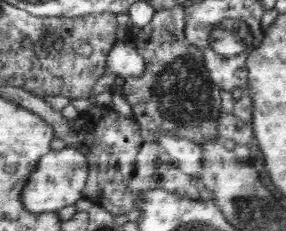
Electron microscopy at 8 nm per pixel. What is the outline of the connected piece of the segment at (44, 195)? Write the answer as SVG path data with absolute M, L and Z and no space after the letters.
M66 146L41 156L36 170L29 175L27 185L21 193L23 205L31 213L58 212L83 199L83 192L89 177L88 159L85 153Z

